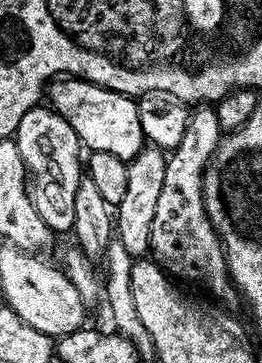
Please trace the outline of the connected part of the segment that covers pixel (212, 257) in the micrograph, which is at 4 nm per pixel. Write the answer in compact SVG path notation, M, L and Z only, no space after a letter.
M200 104L188 115L185 135L182 142L167 155L166 177L162 180L162 193L158 195L158 205L154 212L154 228L150 228L150 254L156 265L164 269L164 273L173 279L185 278L188 282L197 282L205 286L221 303L237 301L236 287L228 274L228 261L224 258L224 245L210 224L210 216L206 216L204 207L204 170L208 161L216 153L216 145L222 140L222 131L218 124L215 109L208 104Z

